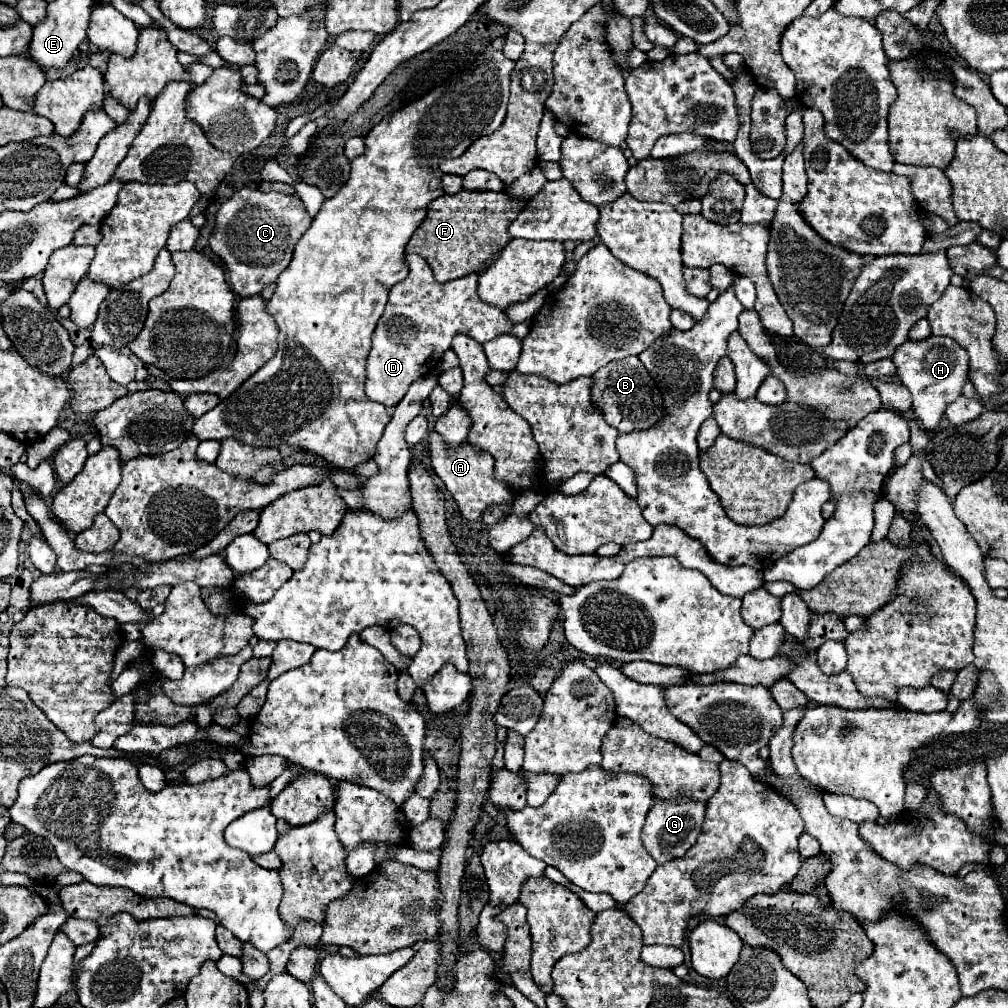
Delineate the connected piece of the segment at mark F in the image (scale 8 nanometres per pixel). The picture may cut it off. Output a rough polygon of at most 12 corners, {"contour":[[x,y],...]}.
{"contour":[[504,193],[428,205],[406,253],[440,283],[478,273],[518,217]]}

